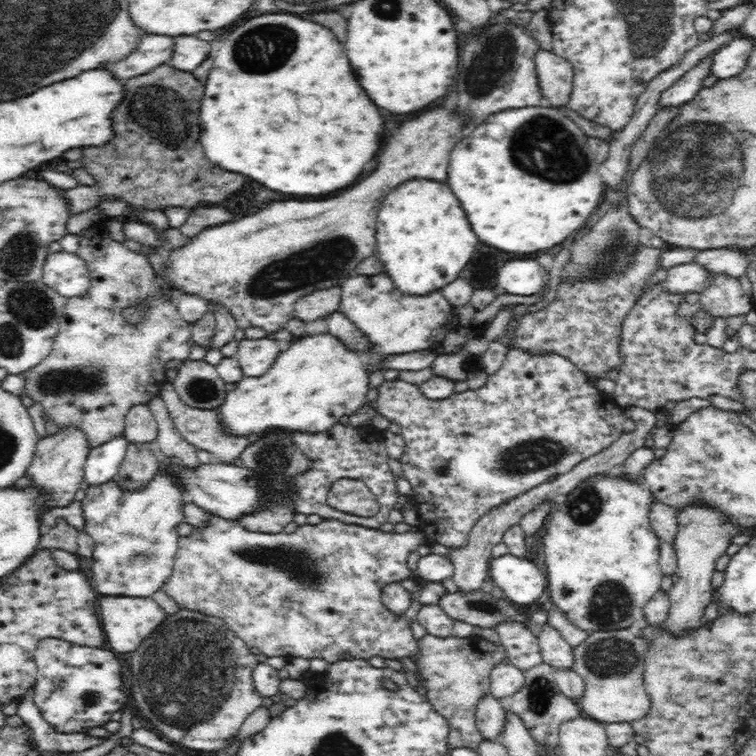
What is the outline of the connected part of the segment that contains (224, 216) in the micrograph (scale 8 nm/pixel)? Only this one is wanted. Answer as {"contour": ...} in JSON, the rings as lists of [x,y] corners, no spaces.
{"contour":[[[199,206],[196,209],[190,209],[190,213],[179,230],[186,239],[192,240],[199,236],[205,228],[226,224],[230,220],[234,220],[232,214],[223,207]]]}

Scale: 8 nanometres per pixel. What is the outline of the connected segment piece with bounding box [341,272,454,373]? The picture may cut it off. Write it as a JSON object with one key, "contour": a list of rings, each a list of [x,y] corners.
{"contour":[[[386,272],[374,276],[354,276],[348,278],[342,284],[342,314],[364,335],[368,336],[368,349],[362,352],[364,365],[370,373],[378,370],[380,360],[388,355],[400,355],[404,353],[421,351],[424,349],[435,349],[435,347],[443,342],[443,338],[447,333],[446,330],[452,330],[454,324],[451,323],[451,304],[446,297],[440,292],[432,292],[428,296],[406,295],[402,291],[396,290],[396,284],[392,283],[392,277]]]}

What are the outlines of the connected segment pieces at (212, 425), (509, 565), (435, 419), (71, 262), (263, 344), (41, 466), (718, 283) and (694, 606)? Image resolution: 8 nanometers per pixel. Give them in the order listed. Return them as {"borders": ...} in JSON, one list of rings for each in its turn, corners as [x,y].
{"borders":[[[[168,381],[160,389],[158,397],[162,398],[167,404],[170,418],[176,430],[182,434],[186,442],[195,446],[196,450],[212,452],[212,454],[215,454],[224,463],[231,465],[238,464],[239,456],[243,453],[248,440],[238,435],[228,435],[228,431],[224,431],[224,425],[220,423],[220,413],[216,409],[202,410],[184,404],[178,396],[174,384]]],[[[510,553],[492,558],[488,574],[494,585],[504,591],[505,598],[518,607],[536,603],[546,590],[547,577],[530,558]]],[[[521,348],[510,349],[499,370],[496,370],[495,374],[488,377],[484,386],[476,390],[469,389],[464,392],[452,393],[443,399],[428,399],[422,394],[418,385],[409,384],[399,379],[390,382],[384,381],[378,390],[377,412],[382,416],[386,416],[391,422],[400,424],[401,432],[399,435],[403,438],[404,450],[399,462],[402,467],[403,477],[408,480],[414,491],[413,497],[416,502],[413,511],[418,514],[420,520],[417,529],[427,537],[429,544],[438,543],[446,548],[462,548],[466,546],[470,529],[490,508],[496,508],[496,506],[504,504],[504,502],[528,492],[531,488],[554,479],[558,474],[571,471],[583,460],[608,448],[625,433],[624,420],[626,420],[626,417],[623,413],[624,408],[620,407],[611,395],[598,391],[592,381],[589,381],[587,375],[575,364],[572,364],[572,361],[552,352],[548,352],[548,354],[531,354],[531,352],[521,350]]],[[[66,251],[50,252],[41,275],[44,284],[66,298],[85,295],[91,283],[87,264],[76,253]]],[[[273,336],[261,339],[242,339],[234,357],[240,363],[244,377],[260,377],[274,364],[277,354],[284,345]]],[[[62,427],[55,434],[37,440],[35,455],[26,475],[33,480],[32,484],[44,493],[44,496],[39,498],[44,508],[65,507],[74,501],[74,494],[84,481],[83,468],[90,449],[86,434],[78,427]]],[[[723,272],[713,273],[708,288],[700,293],[700,310],[713,318],[745,315],[754,310],[752,295],[742,289],[740,280]]],[[[694,502],[686,508],[676,508],[676,514],[678,532],[672,543],[677,556],[676,573],[680,576],[680,580],[668,593],[670,612],[659,624],[663,630],[667,630],[673,636],[686,634],[688,630],[702,626],[702,622],[705,621],[705,609],[714,602],[711,580],[712,573],[715,571],[716,559],[726,554],[726,548],[731,544],[730,539],[733,536],[741,534],[747,529],[732,524],[731,520],[723,515],[723,512],[712,508],[711,505],[699,504],[699,502]]]]}

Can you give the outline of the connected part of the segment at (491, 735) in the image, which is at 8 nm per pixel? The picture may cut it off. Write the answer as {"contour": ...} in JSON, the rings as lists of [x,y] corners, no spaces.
{"contour":[[[491,693],[478,702],[475,720],[484,739],[496,741],[498,734],[503,733],[506,718],[507,713],[499,699],[494,698]]]}

